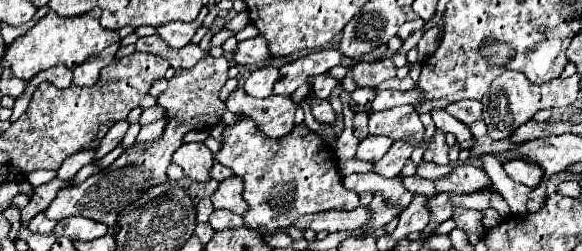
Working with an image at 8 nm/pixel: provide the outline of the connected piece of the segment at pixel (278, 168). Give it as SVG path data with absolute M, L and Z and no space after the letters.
M240 115L240 121L226 127L222 135L222 149L214 155L214 159L234 171L244 181L244 201L248 203L248 211L244 213L244 227L254 229L254 231L268 231L268 229L278 229L278 227L288 227L302 215L312 215L320 211L330 211L330 209L344 209L352 211L360 205L360 197L356 191L350 191L342 185L342 177L338 173L338 161L330 149L330 145L322 139L316 137L304 123L296 125L286 137L282 139L270 139L260 129L256 123Z

